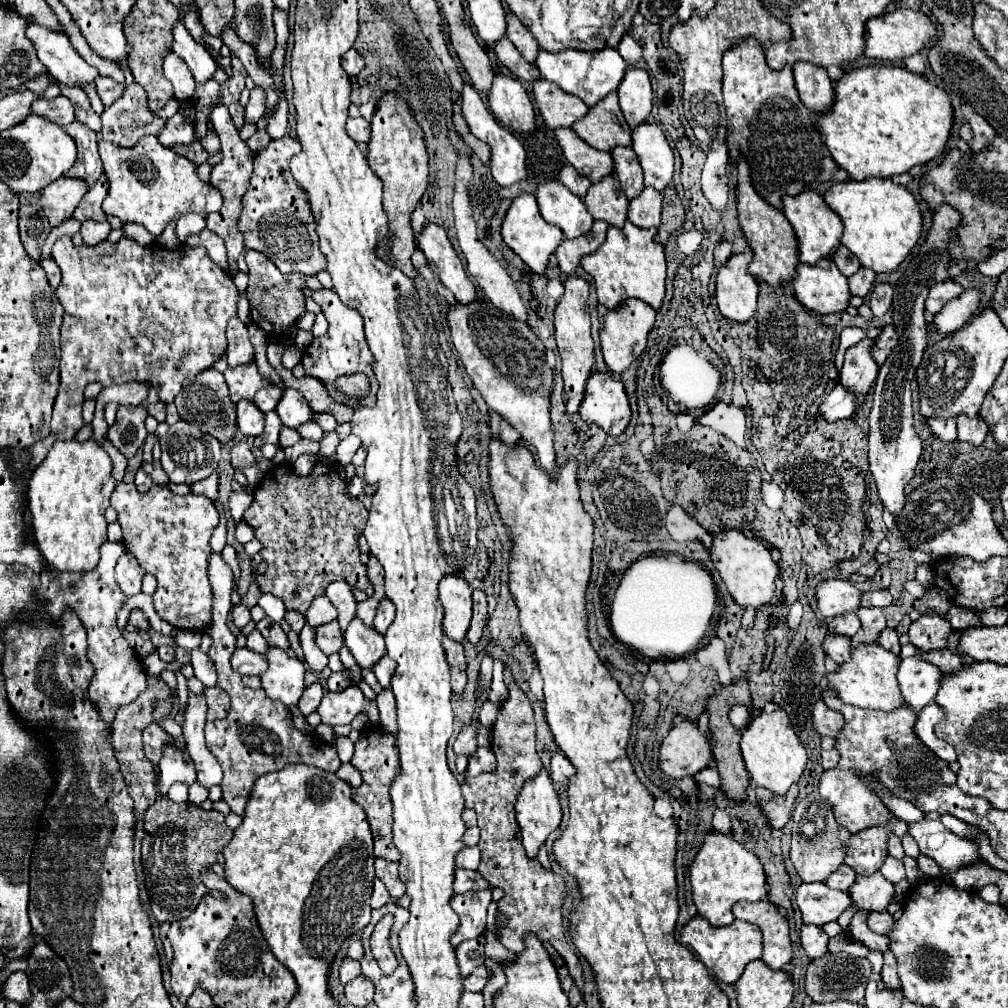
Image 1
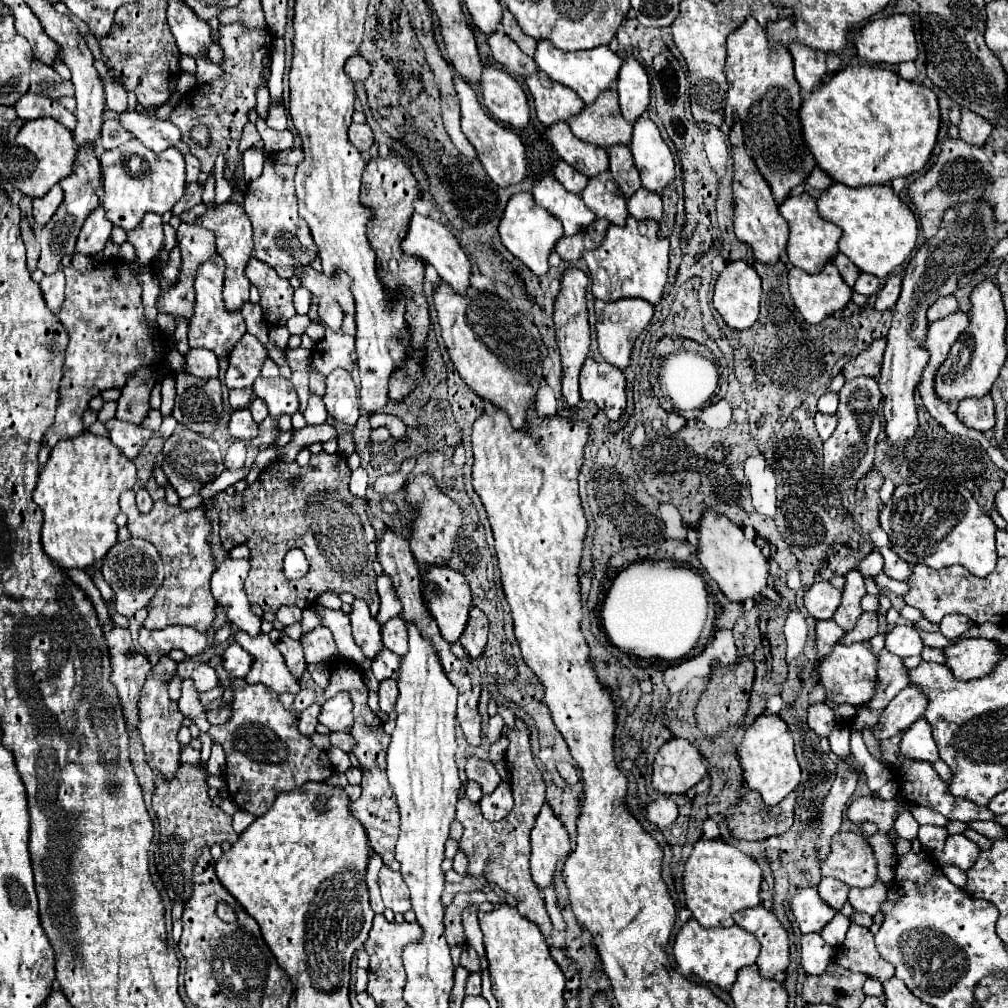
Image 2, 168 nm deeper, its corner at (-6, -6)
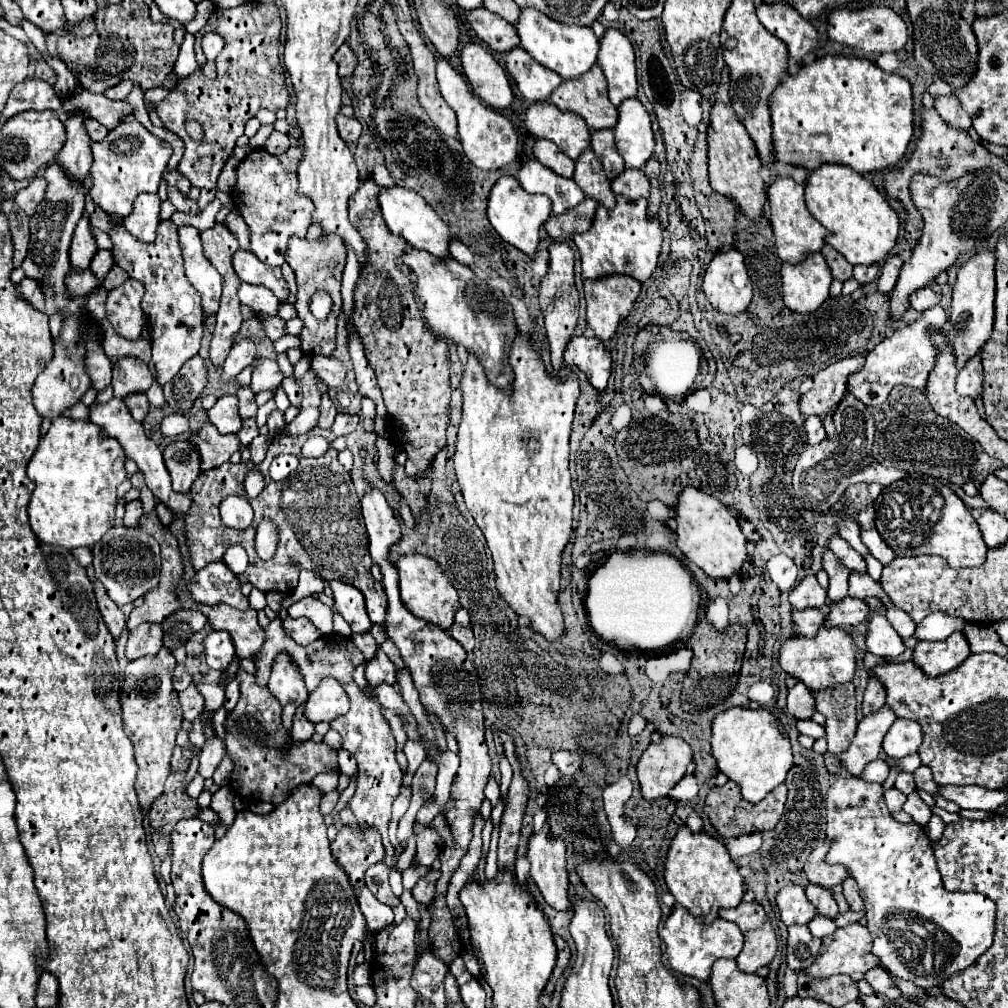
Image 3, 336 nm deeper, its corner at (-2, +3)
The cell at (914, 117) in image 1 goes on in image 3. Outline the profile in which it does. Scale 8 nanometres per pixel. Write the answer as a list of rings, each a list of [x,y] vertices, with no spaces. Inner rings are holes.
[[[826,55],[804,65],[774,91],[770,111],[774,125],[774,153],[778,153],[778,161],[806,167],[810,171],[824,163],[846,165],[858,173],[882,171],[904,157],[914,135],[914,97],[910,81],[896,73],[882,71],[878,65],[862,57]]]

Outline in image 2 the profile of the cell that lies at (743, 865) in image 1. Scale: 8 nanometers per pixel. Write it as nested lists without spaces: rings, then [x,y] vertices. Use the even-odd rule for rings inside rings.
[[[698,840],[692,848],[692,854],[688,856],[684,864],[684,902],[686,908],[692,912],[692,916],[706,928],[712,926],[732,926],[732,914],[738,910],[754,908],[760,904],[760,882],[762,882],[762,870],[760,866],[740,852],[738,848],[726,844],[724,840]]]

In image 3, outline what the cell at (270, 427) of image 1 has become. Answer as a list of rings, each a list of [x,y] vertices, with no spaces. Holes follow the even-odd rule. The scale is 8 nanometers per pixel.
[[[250,417],[250,419],[244,419],[242,421],[242,429],[238,431],[238,439],[242,445],[250,445],[250,441],[258,435],[258,425],[256,425],[256,419]]]

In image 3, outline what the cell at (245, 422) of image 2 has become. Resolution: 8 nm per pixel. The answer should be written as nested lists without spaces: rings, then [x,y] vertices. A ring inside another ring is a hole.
[[[224,395],[216,401],[212,409],[208,409],[208,419],[220,433],[238,433],[242,429],[242,417],[238,413],[238,397]]]

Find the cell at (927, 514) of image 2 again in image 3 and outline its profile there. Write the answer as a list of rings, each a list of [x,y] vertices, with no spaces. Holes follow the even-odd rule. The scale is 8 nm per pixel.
[[[904,477],[894,481],[894,485],[888,485],[880,491],[880,495],[874,501],[876,507],[876,529],[880,531],[882,539],[892,547],[892,551],[898,557],[912,557],[912,555],[940,555],[948,561],[950,567],[980,567],[986,561],[986,543],[982,539],[982,533],[978,529],[978,523],[974,521],[970,509],[964,505],[964,501],[954,493],[950,483],[934,477]]]

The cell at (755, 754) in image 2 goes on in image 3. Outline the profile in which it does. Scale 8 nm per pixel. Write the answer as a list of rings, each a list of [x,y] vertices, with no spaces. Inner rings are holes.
[[[732,707],[720,715],[716,715],[712,723],[712,755],[716,757],[718,769],[728,775],[734,783],[740,785],[742,797],[750,803],[762,801],[776,785],[784,783],[790,767],[792,767],[792,747],[786,733],[782,733],[780,721],[764,707]]]

